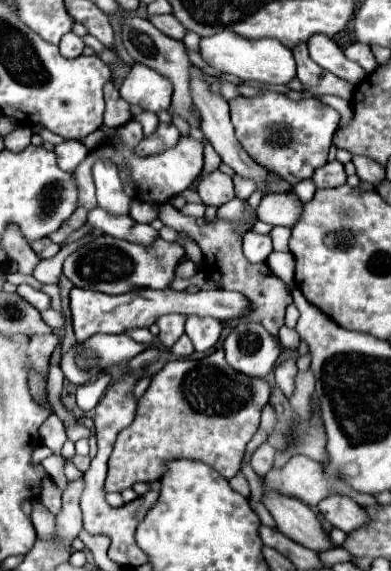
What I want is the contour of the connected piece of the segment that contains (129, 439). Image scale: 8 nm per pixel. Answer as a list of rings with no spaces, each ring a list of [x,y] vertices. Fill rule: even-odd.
[[[223,349],[213,351],[211,355],[193,361],[179,359],[167,363],[153,379],[145,395],[137,403],[135,419],[129,427],[121,429],[109,457],[109,469],[105,479],[105,493],[129,489],[137,481],[157,481],[163,475],[163,461],[173,457],[189,457],[199,459],[213,467],[225,479],[231,479],[239,471],[239,463],[245,451],[245,445],[255,435],[261,411],[267,405],[271,395],[271,387],[265,377],[249,377],[241,371],[235,371],[223,357]]]

